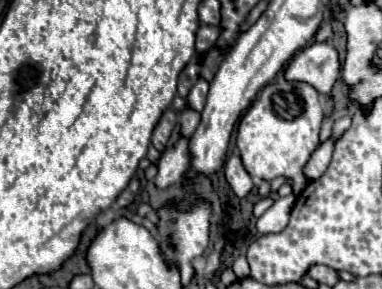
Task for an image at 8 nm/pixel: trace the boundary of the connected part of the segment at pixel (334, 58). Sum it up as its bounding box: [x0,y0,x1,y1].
[286,43,340,113]

